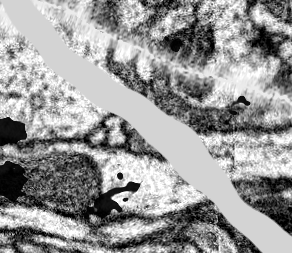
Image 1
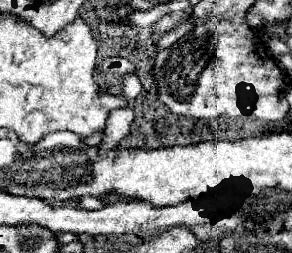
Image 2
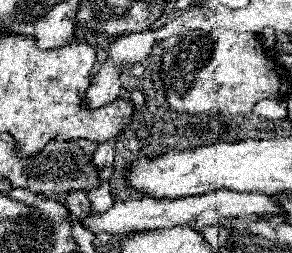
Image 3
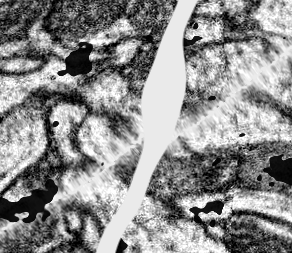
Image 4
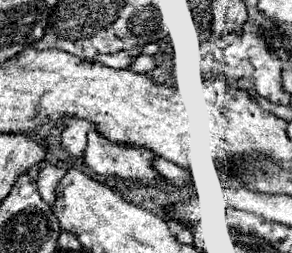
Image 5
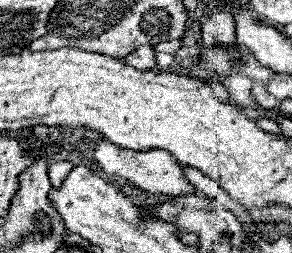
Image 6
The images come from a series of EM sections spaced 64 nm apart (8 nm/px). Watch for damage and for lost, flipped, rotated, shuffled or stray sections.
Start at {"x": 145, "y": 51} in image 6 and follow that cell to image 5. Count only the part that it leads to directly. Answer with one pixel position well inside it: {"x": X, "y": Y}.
{"x": 122, "y": 60}

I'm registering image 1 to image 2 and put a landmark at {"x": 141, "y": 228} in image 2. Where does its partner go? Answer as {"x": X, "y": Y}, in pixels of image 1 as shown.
{"x": 137, "y": 241}

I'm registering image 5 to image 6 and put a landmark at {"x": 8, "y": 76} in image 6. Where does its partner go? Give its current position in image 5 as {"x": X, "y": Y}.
{"x": 0, "y": 79}

